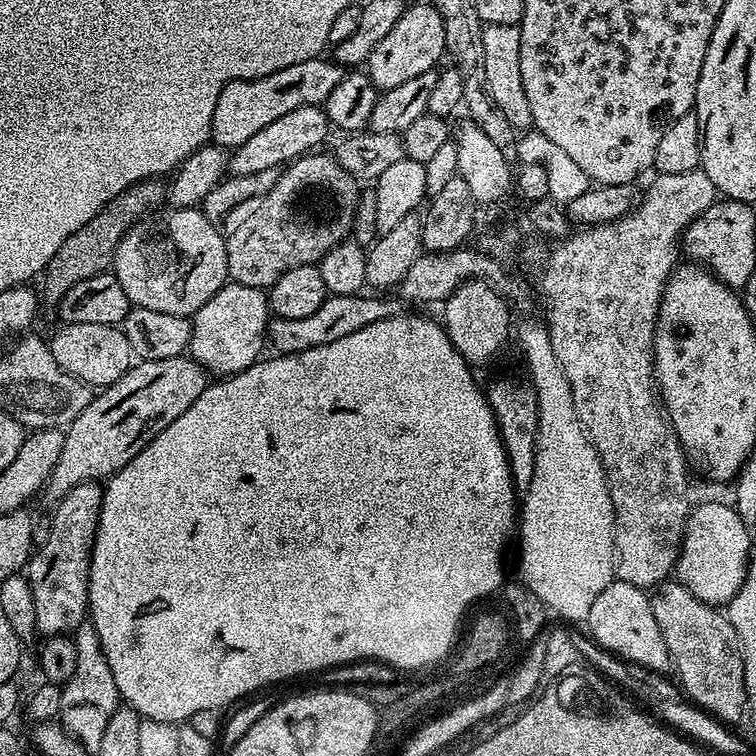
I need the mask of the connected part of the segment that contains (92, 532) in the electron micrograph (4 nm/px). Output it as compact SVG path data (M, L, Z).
M86 480L74 486L68 493L55 501L52 512L52 529L44 541L39 541L27 565L26 575L30 582L30 590L34 594L34 618L36 631L41 637L62 636L75 633L78 625L85 623L88 616L88 583L90 582L90 564L92 562L92 547L100 521L104 484L95 480Z

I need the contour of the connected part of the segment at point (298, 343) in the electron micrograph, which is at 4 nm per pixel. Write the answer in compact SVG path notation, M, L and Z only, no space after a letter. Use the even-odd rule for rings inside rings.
M368 294L364 296L329 296L324 299L322 306L309 314L307 318L278 318L272 316L270 320L270 340L276 343L275 351L280 354L294 354L302 350L314 350L314 346L326 346L326 342L336 342L338 338L346 338L354 330L368 326L370 322L378 322L387 316L395 316L401 311L399 299L383 300L383 295Z

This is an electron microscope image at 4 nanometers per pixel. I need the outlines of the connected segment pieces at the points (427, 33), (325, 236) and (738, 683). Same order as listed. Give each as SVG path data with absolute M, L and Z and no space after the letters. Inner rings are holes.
M431 2L425 4L409 3L404 9L402 18L394 22L390 34L370 50L370 58L366 65L366 73L377 90L393 88L410 78L418 78L418 74L433 71L436 63L446 56L444 43L446 35L443 29L443 20L438 10Z
M316 150L291 161L281 171L278 182L270 186L268 193L261 200L255 201L243 213L245 216L240 221L237 219L231 225L232 233L229 231L224 241L231 283L267 290L274 282L278 282L278 278L282 278L282 274L286 274L286 270L303 264L319 265L320 259L335 244L349 239L352 223L356 220L358 184L351 174L342 170L335 155L323 156L321 152Z
M665 582L651 593L654 619L658 622L658 630L662 630L662 642L666 642L666 650L670 654L674 665L674 676L680 679L684 687L683 694L697 708L703 709L709 716L728 726L735 726L746 716L748 699L746 698L746 682L744 681L744 663L740 653L738 634L734 626L728 621L723 611L713 605L702 602L686 590L686 586L679 582Z

